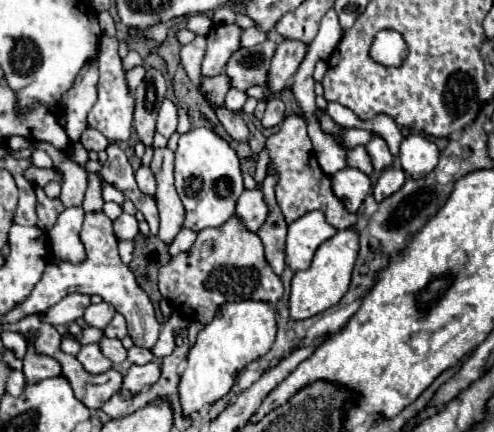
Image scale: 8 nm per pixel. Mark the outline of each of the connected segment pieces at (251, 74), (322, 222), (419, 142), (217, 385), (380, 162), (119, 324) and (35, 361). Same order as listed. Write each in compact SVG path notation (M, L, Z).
M266 40L252 48L240 48L232 54L226 64L226 74L232 80L232 86L238 90L248 90L256 84L266 84L266 68L270 68L270 60L274 58L276 44Z
M308 212L300 216L296 222L288 226L286 240L286 262L296 270L306 270L312 264L316 248L336 234L336 228L326 224L326 216L322 212Z
M410 134L400 146L400 164L412 178L422 178L438 164L438 146L422 134Z
M242 300L224 304L214 320L198 334L196 344L188 354L188 368L180 378L180 402L184 414L200 412L204 404L214 404L226 396L236 380L236 374L252 360L264 356L276 338L276 308L262 300Z
M378 134L372 136L372 140L366 144L366 150L368 150L368 154L370 154L372 164L374 164L376 170L384 170L384 168L388 168L394 162L394 156L390 154L384 138L378 136Z
M114 316L112 322L104 328L104 336L106 338L124 338L126 336L126 322L122 316Z
M33 341L28 343L26 356L24 356L24 376L28 384L36 384L44 378L54 378L60 374L62 374L62 366L58 364L58 360L36 354Z

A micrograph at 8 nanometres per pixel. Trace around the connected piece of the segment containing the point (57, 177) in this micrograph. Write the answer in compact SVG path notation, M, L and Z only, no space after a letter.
M30 166L24 176L34 184L34 186L46 186L48 182L60 182L62 180L62 172L58 172L56 168L50 168L50 170L42 170L42 168L36 168L36 166Z

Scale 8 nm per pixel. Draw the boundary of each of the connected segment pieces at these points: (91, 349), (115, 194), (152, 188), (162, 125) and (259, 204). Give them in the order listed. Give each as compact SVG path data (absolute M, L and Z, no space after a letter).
M98 342L96 344L88 344L88 346L82 346L80 348L80 356L76 356L82 366L90 372L90 374L100 374L100 372L106 372L112 362L106 360L106 356L102 356L102 350L98 348Z
M102 182L102 198L104 198L104 202L116 202L116 204L120 204L122 206L122 202L124 202L124 196L122 196L122 192L118 192L112 184L108 184L108 182Z
M140 166L136 170L136 182L138 182L138 186L140 186L142 192L154 196L154 192L156 192L156 180L154 180L154 174L152 174L152 170L148 166Z
M164 100L162 108L160 108L160 112L158 112L156 130L158 130L162 136L170 138L170 134L174 134L174 132L176 132L176 124L178 124L176 106L174 106L174 102L170 102L170 100Z
M254 188L254 190L244 190L242 196L238 198L238 206L236 206L236 214L246 222L246 228L256 232L264 222L266 222L266 202L262 196L262 190Z

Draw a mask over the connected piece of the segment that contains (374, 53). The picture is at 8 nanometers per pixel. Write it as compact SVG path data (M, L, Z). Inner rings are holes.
M384 28L382 32L378 32L378 36L374 36L370 58L382 66L398 66L406 58L406 40L402 40L400 32Z

